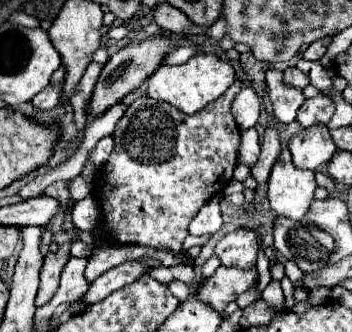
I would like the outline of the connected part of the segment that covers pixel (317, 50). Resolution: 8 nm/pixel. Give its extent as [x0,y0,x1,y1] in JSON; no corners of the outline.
[302,37,332,61]

